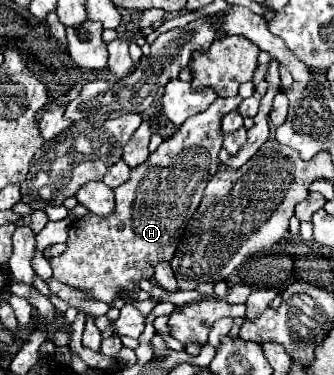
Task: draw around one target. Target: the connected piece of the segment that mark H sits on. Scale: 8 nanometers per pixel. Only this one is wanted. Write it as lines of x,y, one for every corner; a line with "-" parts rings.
239,96
217,98
211,108
187,118
175,136
163,140
147,162
133,168
131,178
113,190
115,212
111,216
89,214
75,220
69,228
67,250
51,258
53,276
107,304
117,298
129,298
129,292
139,292
137,284
155,274
153,266
175,256
185,226
201,204
207,182
219,168
221,120
239,104

